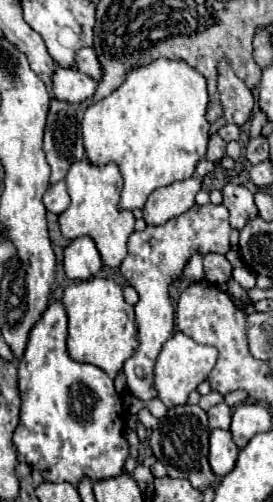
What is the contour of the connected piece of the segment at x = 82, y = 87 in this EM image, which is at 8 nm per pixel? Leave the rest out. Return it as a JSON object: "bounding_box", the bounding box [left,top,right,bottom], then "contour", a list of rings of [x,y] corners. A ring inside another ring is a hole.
{"bounding_box":[54,67,96,103],"contour":[[[58,67],[54,73],[54,97],[68,103],[82,103],[90,99],[96,91],[96,81],[92,77],[84,77],[84,73],[76,69]]]}

